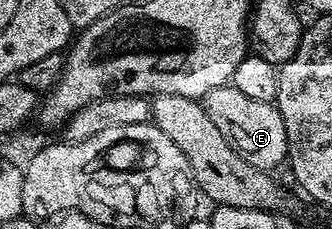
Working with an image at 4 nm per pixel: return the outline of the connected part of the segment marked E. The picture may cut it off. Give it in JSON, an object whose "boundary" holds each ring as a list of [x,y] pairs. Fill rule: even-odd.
{"boundary":[[[230,84],[213,88],[201,100],[205,112],[209,112],[209,120],[217,124],[221,136],[238,154],[245,156],[249,164],[258,170],[274,171],[274,166],[287,162],[287,137],[285,136],[285,120],[281,120],[281,112],[274,102],[253,100],[237,92]]]}

